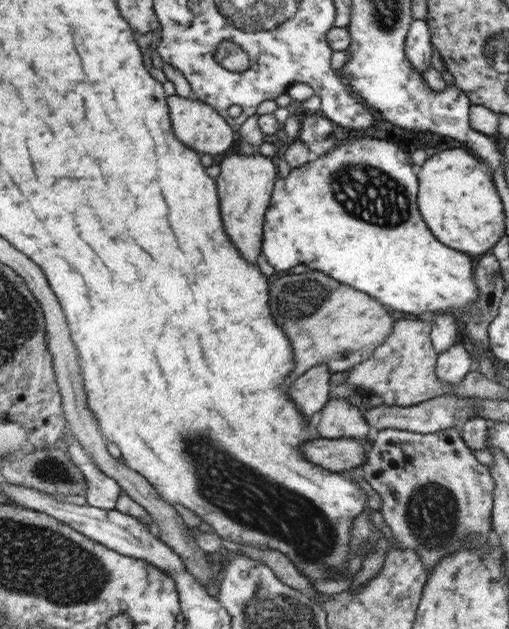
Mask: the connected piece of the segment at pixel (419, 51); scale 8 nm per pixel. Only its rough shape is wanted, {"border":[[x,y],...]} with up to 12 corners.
{"border":[[411,23],[405,41],[406,58],[419,73],[429,67],[429,29]]}

